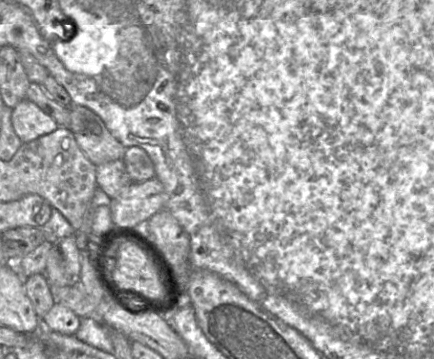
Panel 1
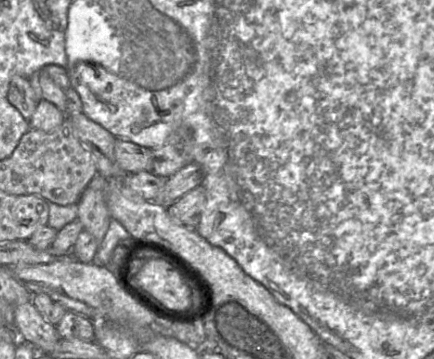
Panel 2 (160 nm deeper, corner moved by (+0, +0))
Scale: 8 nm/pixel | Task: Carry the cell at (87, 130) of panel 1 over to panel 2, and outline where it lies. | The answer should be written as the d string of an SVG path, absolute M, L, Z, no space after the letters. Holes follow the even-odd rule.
M116 138L115 158L126 173L151 171L152 149Z

